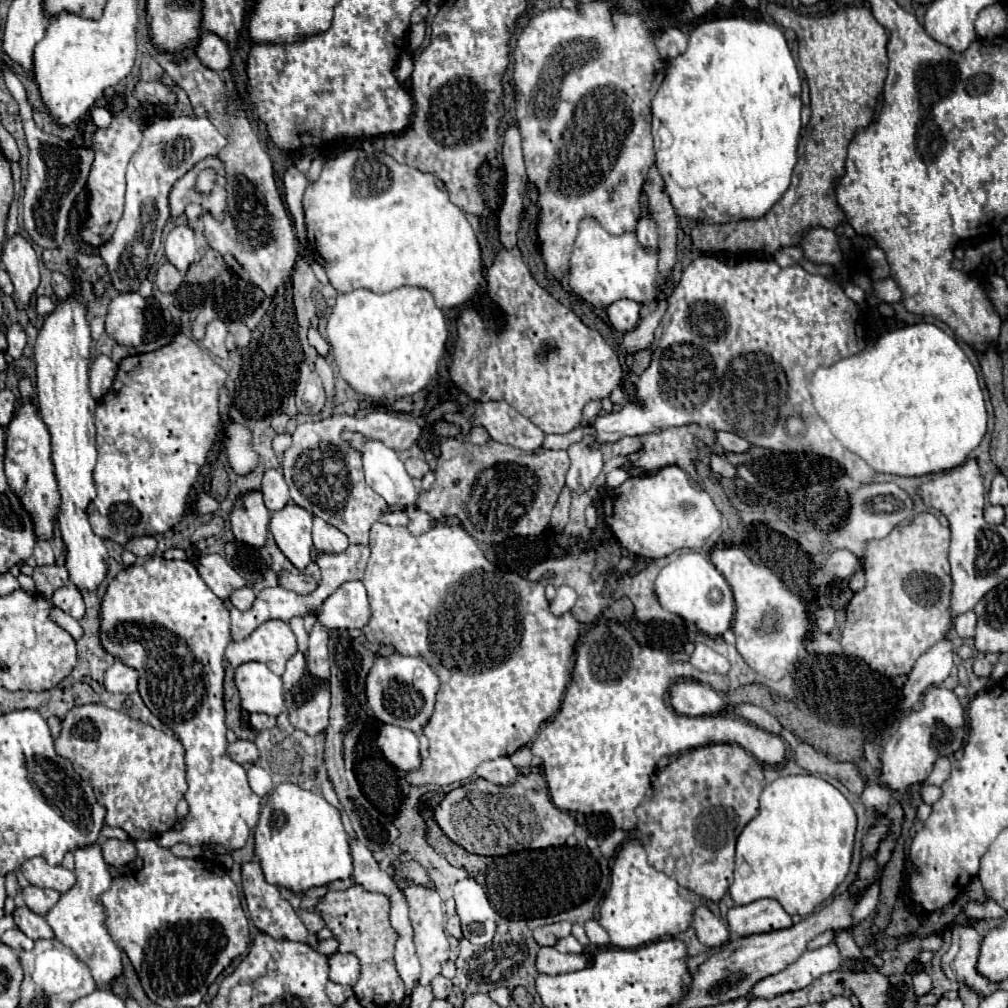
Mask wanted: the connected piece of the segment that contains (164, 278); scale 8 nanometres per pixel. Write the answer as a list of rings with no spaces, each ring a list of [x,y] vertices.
[[[165,263],[159,267],[157,277],[155,277],[155,285],[159,287],[161,293],[175,293],[181,283],[183,283],[183,275],[171,263]]]

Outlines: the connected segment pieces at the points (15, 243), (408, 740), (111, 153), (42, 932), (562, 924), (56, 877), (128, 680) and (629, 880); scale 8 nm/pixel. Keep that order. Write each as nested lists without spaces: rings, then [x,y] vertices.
[[[15,235],[5,243],[1,261],[5,263],[5,269],[15,287],[13,291],[15,307],[29,309],[35,301],[35,291],[39,287],[39,267],[35,249],[21,235]]]
[[[383,725],[377,737],[377,745],[381,747],[385,759],[391,761],[399,771],[407,773],[421,767],[419,739],[413,731],[395,725]]]
[[[113,117],[111,125],[105,129],[97,129],[93,135],[93,149],[95,149],[95,161],[93,169],[89,173],[87,189],[89,189],[89,215],[81,227],[81,239],[85,245],[101,247],[107,241],[111,241],[111,235],[123,215],[123,201],[125,201],[125,169],[131,159],[131,155],[139,149],[143,137],[141,121],[131,119],[119,119]]]
[[[25,905],[23,907],[17,907],[15,909],[15,923],[17,927],[31,939],[55,939],[55,933],[51,931],[49,923],[45,921],[45,917],[33,913],[31,909],[27,909]]]
[[[559,921],[553,925],[545,925],[545,927],[537,927],[533,931],[533,937],[539,945],[547,945],[553,947],[557,943],[557,939],[571,935],[571,925],[567,921]]]
[[[43,857],[27,859],[21,865],[21,873],[35,887],[49,887],[67,893],[75,885],[75,875],[65,867],[51,867]]]
[[[115,661],[105,673],[105,689],[109,693],[135,693],[137,673],[125,667],[121,661]]]
[[[629,839],[627,843],[623,843],[615,857],[611,871],[611,891],[601,903],[599,925],[609,933],[613,947],[633,949],[687,931],[697,903],[701,903],[699,895],[679,887],[677,881],[667,877],[665,873],[655,871],[647,863],[647,855],[639,839]]]

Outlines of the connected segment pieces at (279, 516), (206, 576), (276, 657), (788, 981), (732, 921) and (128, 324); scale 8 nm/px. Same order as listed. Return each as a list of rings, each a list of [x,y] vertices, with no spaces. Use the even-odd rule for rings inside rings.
[[[289,503],[281,511],[271,513],[269,531],[273,533],[275,543],[283,555],[299,571],[305,571],[305,567],[311,563],[311,525],[313,517],[295,503]]]
[[[221,555],[199,557],[195,561],[195,567],[203,577],[203,581],[209,585],[209,589],[223,601],[229,599],[231,591],[239,587],[253,587],[253,583],[243,579],[237,571],[233,571]]]
[[[265,621],[247,639],[233,641],[225,657],[233,667],[247,661],[265,663],[275,675],[283,675],[287,659],[295,655],[297,639],[285,621]]]
[[[829,943],[819,949],[805,951],[795,963],[791,963],[791,967],[779,971],[779,975],[769,975],[767,979],[761,979],[753,987],[751,997],[771,999],[787,991],[799,991],[819,975],[837,971],[839,967],[841,967],[841,953],[837,943]]]
[[[759,899],[749,905],[731,907],[727,913],[727,923],[737,937],[769,933],[793,925],[787,911],[775,899]]]
[[[125,293],[113,297],[105,319],[107,335],[125,347],[137,347],[143,343],[145,329],[145,299],[139,293]]]

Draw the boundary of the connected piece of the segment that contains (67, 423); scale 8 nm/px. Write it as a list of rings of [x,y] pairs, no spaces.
[[[67,299],[53,313],[47,315],[35,345],[37,361],[37,403],[39,413],[51,433],[53,467],[61,493],[59,529],[67,545],[69,579],[79,589],[97,589],[109,569],[109,555],[101,537],[91,531],[87,507],[95,499],[93,469],[97,461],[95,451],[95,399],[89,393],[89,355],[91,335],[85,307],[79,299]]]

